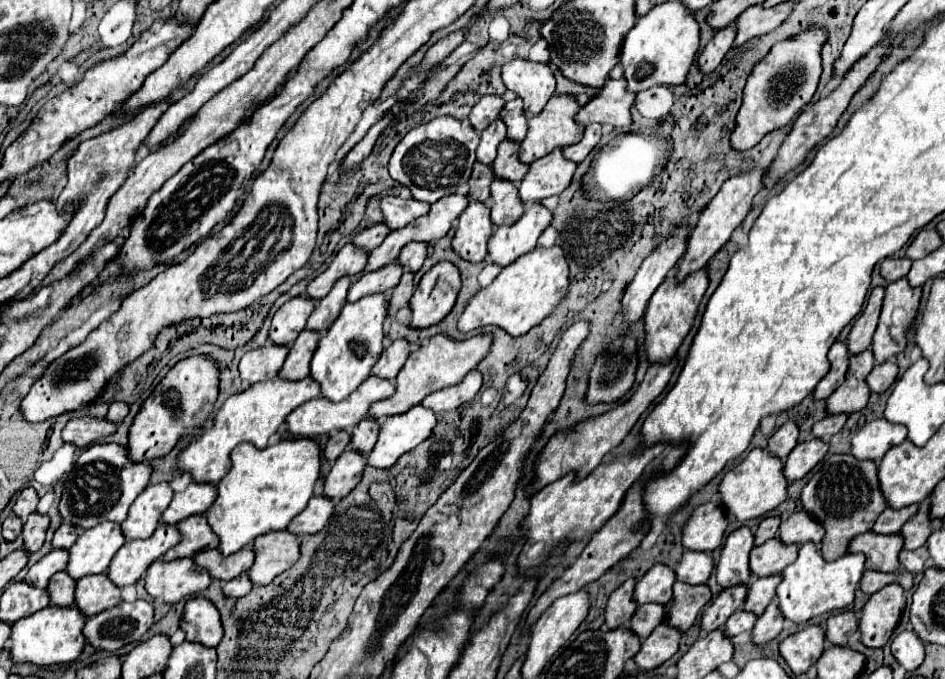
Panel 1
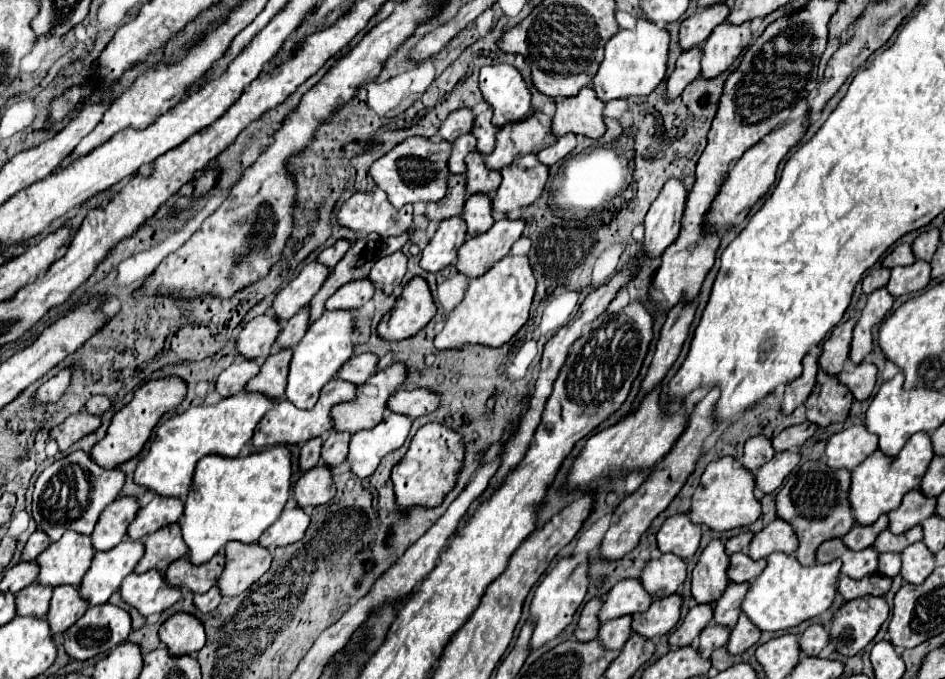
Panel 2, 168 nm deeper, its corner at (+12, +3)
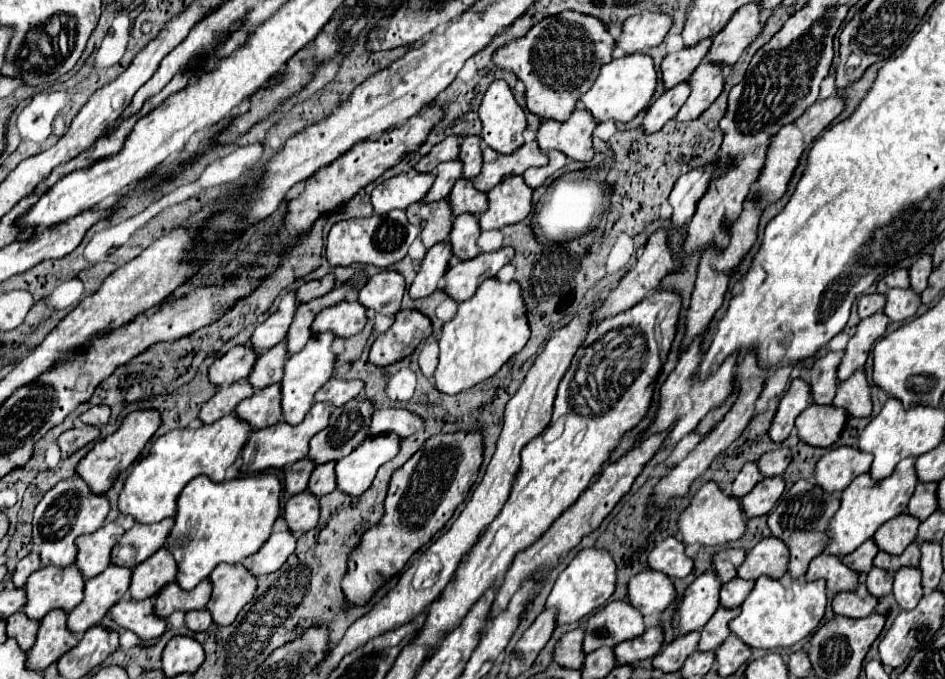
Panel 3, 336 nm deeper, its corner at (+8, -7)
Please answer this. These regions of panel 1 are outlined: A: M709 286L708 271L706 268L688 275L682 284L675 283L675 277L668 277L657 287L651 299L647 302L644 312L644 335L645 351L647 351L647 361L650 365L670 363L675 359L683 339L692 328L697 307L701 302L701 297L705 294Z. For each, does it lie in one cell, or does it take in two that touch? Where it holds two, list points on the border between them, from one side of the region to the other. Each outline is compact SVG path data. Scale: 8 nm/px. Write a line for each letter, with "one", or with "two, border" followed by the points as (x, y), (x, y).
A: one

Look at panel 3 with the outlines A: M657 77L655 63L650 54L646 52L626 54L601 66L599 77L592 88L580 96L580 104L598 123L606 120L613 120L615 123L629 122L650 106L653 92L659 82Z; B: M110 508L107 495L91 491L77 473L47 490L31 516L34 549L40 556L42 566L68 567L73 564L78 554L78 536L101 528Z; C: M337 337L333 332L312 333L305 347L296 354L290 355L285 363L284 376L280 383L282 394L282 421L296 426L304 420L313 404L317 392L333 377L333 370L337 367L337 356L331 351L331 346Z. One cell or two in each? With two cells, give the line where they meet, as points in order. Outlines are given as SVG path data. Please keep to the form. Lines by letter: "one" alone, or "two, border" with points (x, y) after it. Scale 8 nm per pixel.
A: one
B: one
C: one

